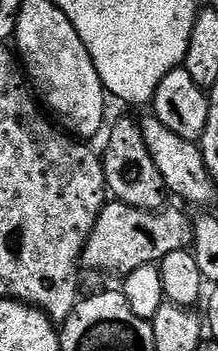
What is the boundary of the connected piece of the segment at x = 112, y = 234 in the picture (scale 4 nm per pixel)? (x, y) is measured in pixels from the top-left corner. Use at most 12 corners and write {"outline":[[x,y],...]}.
{"outline":[[106,201],[81,253],[86,271],[124,276],[189,250],[181,210]]}

